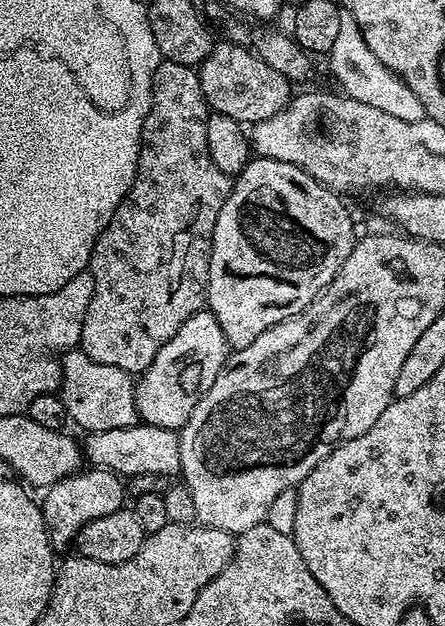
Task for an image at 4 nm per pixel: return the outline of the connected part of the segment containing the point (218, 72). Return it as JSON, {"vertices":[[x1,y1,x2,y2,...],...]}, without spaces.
{"vertices":[[212,43,211,53,198,65,197,71,208,109,217,114,229,114,229,118,237,118,244,126,271,118,287,107,293,95,292,81,277,74,273,66,265,66,249,49,236,44]]}

